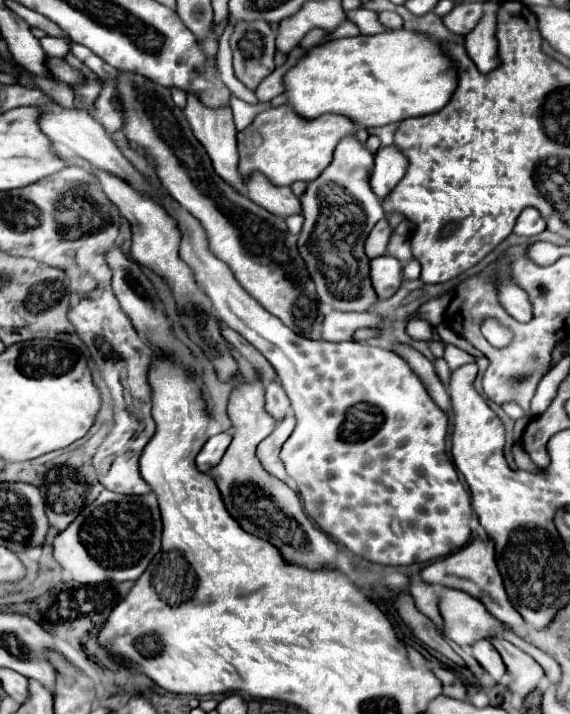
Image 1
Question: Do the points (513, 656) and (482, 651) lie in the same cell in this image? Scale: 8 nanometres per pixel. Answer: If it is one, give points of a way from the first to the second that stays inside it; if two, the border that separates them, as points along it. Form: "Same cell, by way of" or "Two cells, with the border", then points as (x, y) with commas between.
Two cells, with the border (489, 640), (491, 642), (491, 645), (495, 647), (497, 651), (499, 651), (499, 655), (501, 655), (501, 657), (503, 658), (506, 668)

